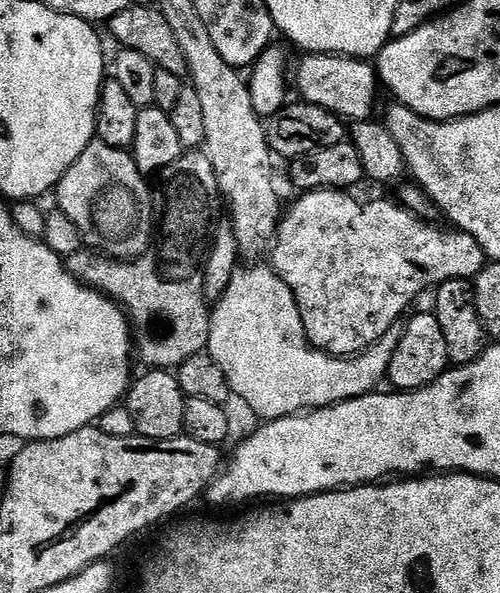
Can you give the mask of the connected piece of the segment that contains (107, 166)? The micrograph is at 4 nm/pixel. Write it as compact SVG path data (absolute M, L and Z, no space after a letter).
M96 138L86 147L84 154L68 166L64 178L60 178L56 189L58 196L57 211L68 214L68 218L78 228L78 233L85 247L113 260L135 260L143 256L152 247L156 236L156 213L154 197L147 177L136 166L133 155L125 148L113 148Z

